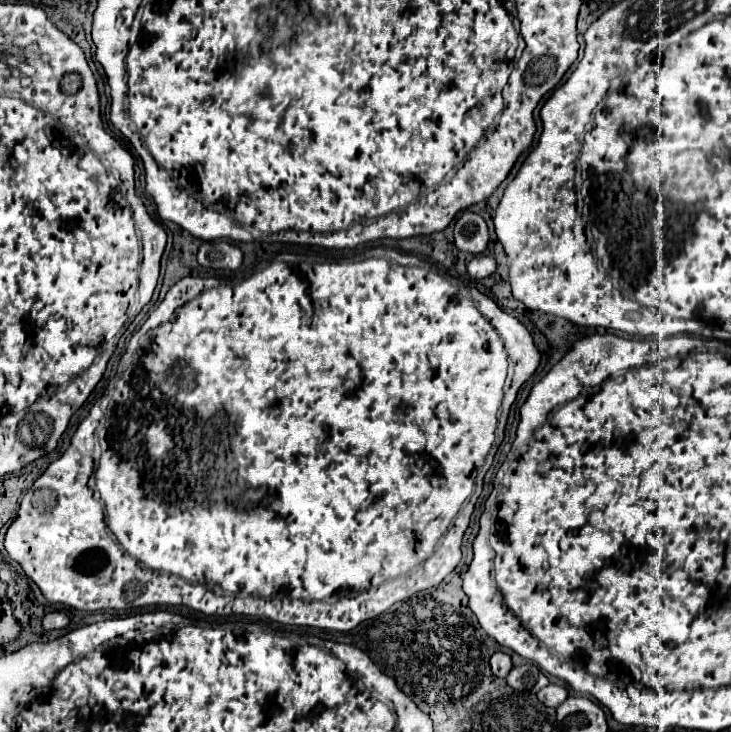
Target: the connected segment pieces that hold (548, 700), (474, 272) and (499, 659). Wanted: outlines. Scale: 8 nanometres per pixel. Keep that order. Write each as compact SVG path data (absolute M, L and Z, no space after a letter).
M548 684L546 688L542 688L538 692L538 700L546 706L552 706L552 708L562 704L566 698L568 698L568 690L564 686L558 686L558 684Z
M484 254L474 256L474 258L468 262L468 274L470 274L472 278L478 278L478 280L490 276L494 270L496 270L496 262L494 262L494 258L484 256Z
M496 652L496 654L490 658L490 666L492 666L494 676L506 678L508 672L512 670L512 660L510 660L510 656L504 654L504 652Z

